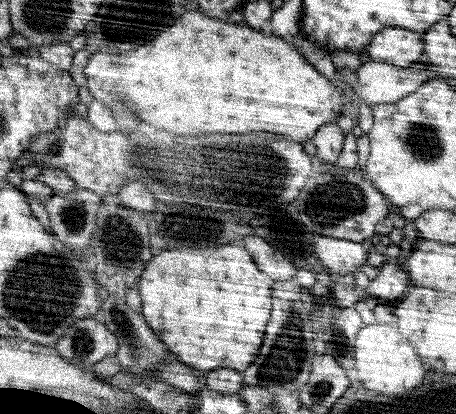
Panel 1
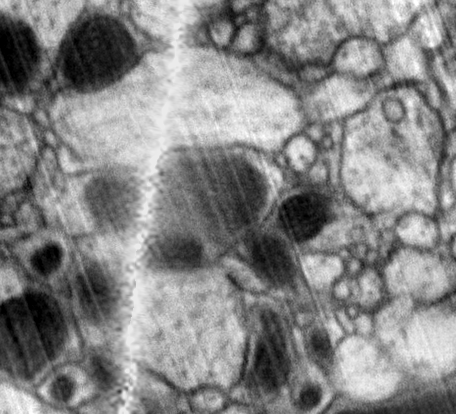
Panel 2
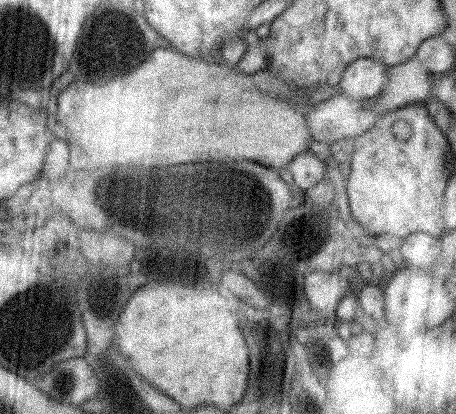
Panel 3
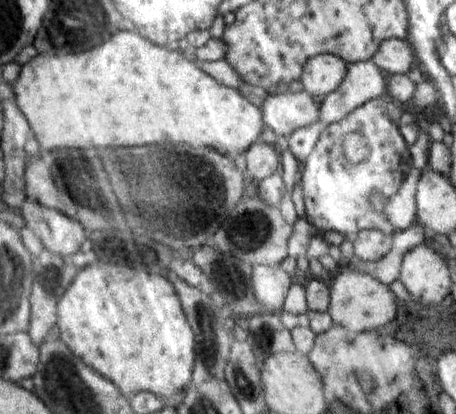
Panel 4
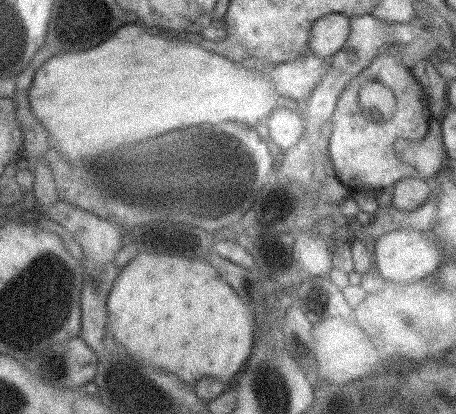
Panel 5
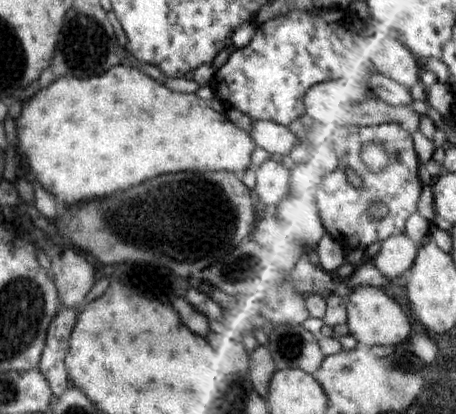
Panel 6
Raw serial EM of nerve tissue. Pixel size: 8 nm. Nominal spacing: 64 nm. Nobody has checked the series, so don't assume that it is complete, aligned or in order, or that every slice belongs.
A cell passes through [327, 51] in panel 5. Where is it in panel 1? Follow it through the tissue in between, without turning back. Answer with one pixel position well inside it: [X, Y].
[398, 47]

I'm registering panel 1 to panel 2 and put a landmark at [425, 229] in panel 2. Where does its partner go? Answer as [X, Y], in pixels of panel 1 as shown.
[449, 225]

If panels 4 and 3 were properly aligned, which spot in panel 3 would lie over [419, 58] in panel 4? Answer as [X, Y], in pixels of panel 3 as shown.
[455, 57]

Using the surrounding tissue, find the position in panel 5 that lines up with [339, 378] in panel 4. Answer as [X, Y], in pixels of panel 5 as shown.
[397, 331]

